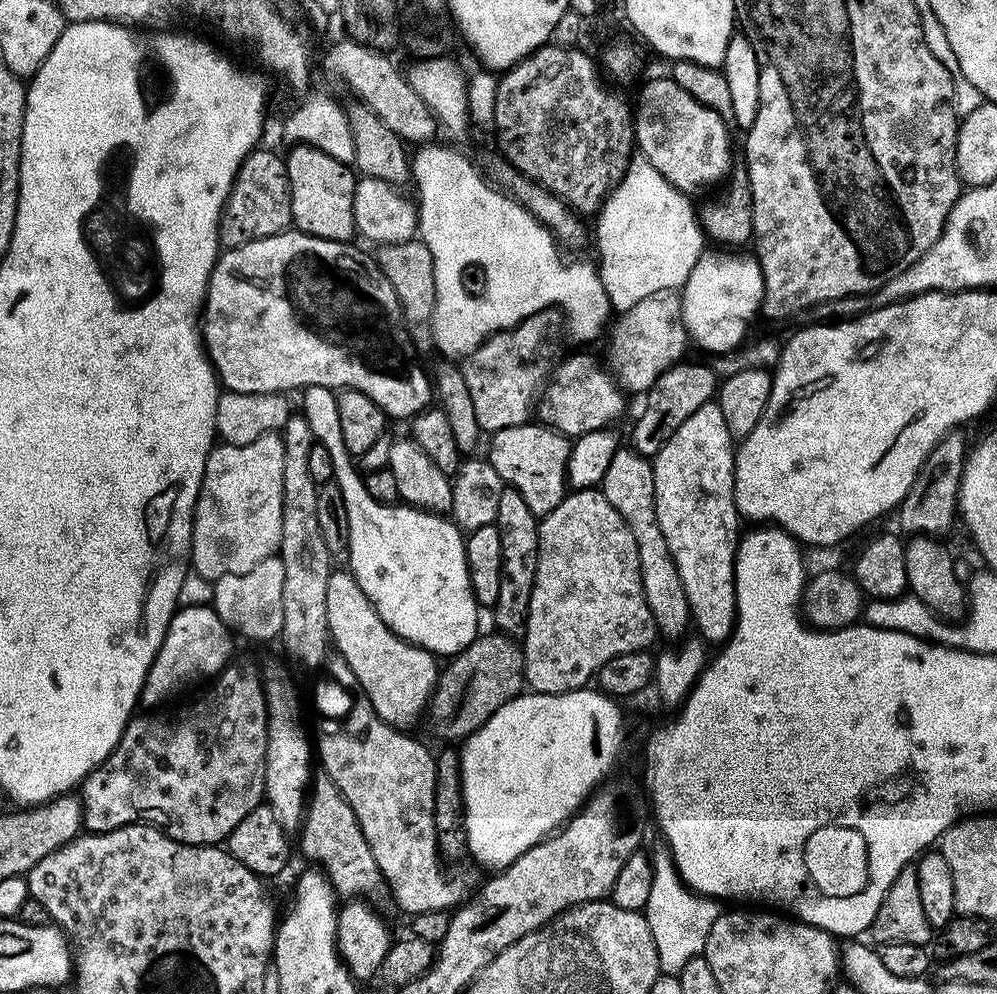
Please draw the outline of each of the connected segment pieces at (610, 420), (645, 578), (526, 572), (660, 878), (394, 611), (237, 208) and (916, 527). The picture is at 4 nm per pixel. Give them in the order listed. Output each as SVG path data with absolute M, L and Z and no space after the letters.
M584 352L570 357L565 364L557 363L547 381L546 391L538 400L539 419L569 438L615 425L615 420L624 412L626 396L616 377L601 364Z
M622 446L606 470L602 491L606 502L610 502L610 506L622 514L622 522L626 522L630 534L634 534L634 546L638 546L642 590L646 594L646 606L650 606L657 633L661 637L678 635L683 630L684 623L689 623L690 609L682 578L678 578L678 566L674 566L670 546L666 546L662 526L658 526L652 460L633 452L631 447Z
M505 487L501 500L498 502L498 518L495 522L500 531L502 542L502 566L500 577L502 586L498 586L498 602L491 605L490 612L496 619L501 633L513 638L519 637L524 631L524 623L528 621L530 610L530 594L534 590L534 578L538 570L538 534L540 525L538 517L526 506L526 498L518 494L518 490Z
M656 838L648 857L652 863L650 895L642 909L659 952L661 971L666 974L679 972L694 957L699 957L705 948L710 929L719 918L722 906L717 899L693 892L681 879L673 862L672 852L663 839Z
M310 386L303 389L302 396L302 414L308 420L313 437L330 450L334 482L342 490L342 498L346 498L347 567L358 586L362 586L362 594L370 598L374 610L378 610L382 622L386 622L391 632L437 657L455 656L476 639L476 627L480 624L461 529L451 519L435 512L425 512L400 502L374 502L364 485L364 476L342 442L337 393L326 386Z
M254 150L240 163L224 208L220 211L220 242L225 249L289 231L292 224L288 165L283 155Z
M963 427L952 429L936 444L916 475L914 486L897 511L901 528L909 535L942 536L955 523L956 496L960 489L961 472L967 456L968 441Z

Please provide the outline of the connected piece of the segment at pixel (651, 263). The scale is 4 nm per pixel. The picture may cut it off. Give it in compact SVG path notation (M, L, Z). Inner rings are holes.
M644 157L629 161L620 183L596 216L598 271L615 311L623 314L647 297L681 289L688 281L706 246L703 228L689 200Z

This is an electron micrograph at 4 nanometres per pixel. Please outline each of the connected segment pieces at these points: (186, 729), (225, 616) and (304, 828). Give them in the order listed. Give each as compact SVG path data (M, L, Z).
M230 662L220 672L217 672L212 684L205 690L204 696L197 698L193 704L180 708L177 712L168 712L165 716L133 715L118 738L116 749L103 760L82 781L83 827L89 833L109 832L115 828L124 828L127 824L151 824L165 832L172 840L179 844L206 844L220 846L228 839L231 831L238 826L255 807L264 800L264 763L266 762L266 742L268 741L268 711L264 705L264 686L261 673L252 664L236 664Z
M279 555L271 556L258 562L254 570L246 570L246 574L226 574L215 580L211 607L233 633L241 632L248 640L275 641L282 630L282 581L285 579Z
M322 770L317 771L312 777L308 790L308 798L304 805L304 818L300 821L298 837L300 836L300 852L309 860L309 865L318 866L325 878L330 882L333 893L340 898L372 898L379 888L382 888L380 867L354 818L354 810L350 810L350 802L342 798L342 790L334 786L334 782Z

